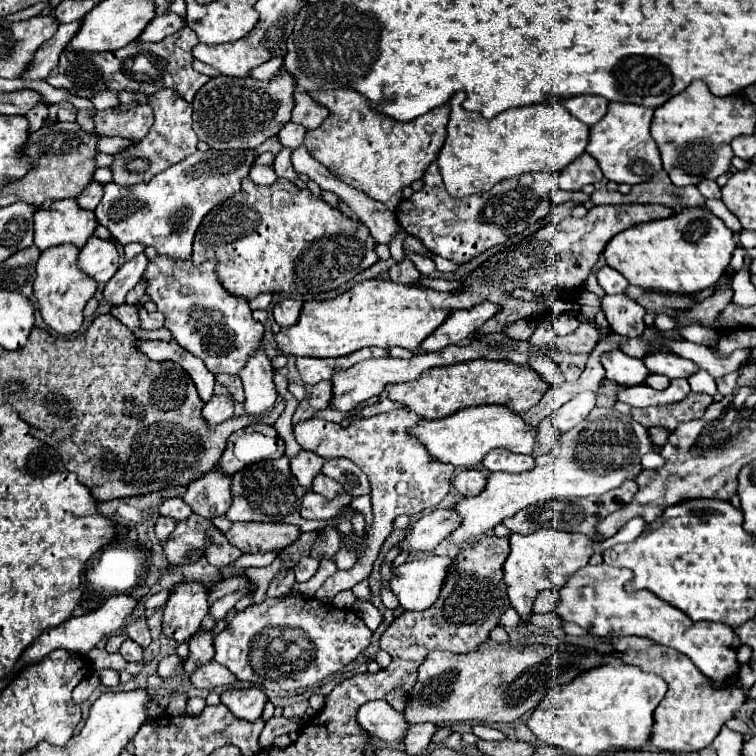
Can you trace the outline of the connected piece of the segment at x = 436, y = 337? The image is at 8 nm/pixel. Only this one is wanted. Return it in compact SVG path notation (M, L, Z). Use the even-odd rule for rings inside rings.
M482 301L482 303L474 305L472 309L454 311L454 313L450 313L450 317L446 317L446 321L430 337L426 337L422 341L420 347L430 353L430 351L440 351L448 345L454 345L454 343L466 339L468 335L476 333L476 329L480 329L500 309L502 309L502 305Z

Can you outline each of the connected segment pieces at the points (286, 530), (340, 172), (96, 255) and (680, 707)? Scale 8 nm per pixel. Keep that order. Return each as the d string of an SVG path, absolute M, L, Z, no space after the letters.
M232 523L226 539L242 553L260 553L292 545L302 531L284 523Z
M322 89L308 95L328 109L328 117L322 125L306 131L304 145L308 153L338 179L366 193L370 199L382 201L390 211L396 211L402 201L402 189L412 181L422 179L426 167L438 157L446 137L450 107L440 105L414 121L402 123L372 109L366 97L354 93L354 89Z
M90 237L86 247L80 251L80 269L96 283L108 283L120 267L120 255L110 239Z
M648 647L642 651L626 649L622 653L622 661L648 673L658 673L668 683L666 697L654 711L654 725L650 735L650 745L662 751L696 753L704 749L718 735L718 729L722 729L722 725L732 719L734 711L738 711L746 701L742 689L714 689L688 657L682 657L668 647Z

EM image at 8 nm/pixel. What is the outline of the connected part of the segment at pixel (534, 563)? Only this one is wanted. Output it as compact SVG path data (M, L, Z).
M635 517L620 528L616 535L602 543L592 543L582 533L566 533L560 529L540 529L530 535L510 535L510 555L504 563L504 581L508 585L510 605L520 615L520 625L528 625L532 615L532 601L542 589L562 589L572 573L588 563L594 553L602 554L606 549L620 543L628 543L639 537L646 528L641 517Z

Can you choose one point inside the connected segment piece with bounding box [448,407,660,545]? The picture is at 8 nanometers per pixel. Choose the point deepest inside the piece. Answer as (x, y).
(598, 454)

